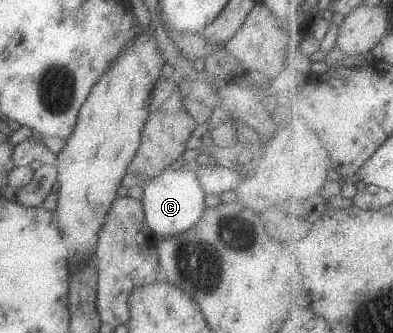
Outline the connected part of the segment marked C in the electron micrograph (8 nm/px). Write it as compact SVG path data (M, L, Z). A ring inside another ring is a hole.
M165 168L142 186L142 209L145 223L156 238L169 238L195 226L205 204L204 192L194 171Z

